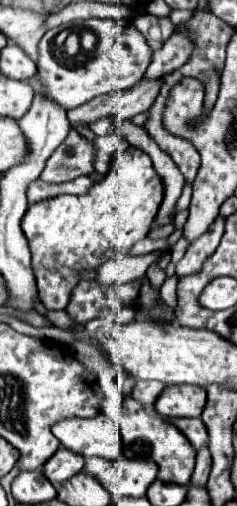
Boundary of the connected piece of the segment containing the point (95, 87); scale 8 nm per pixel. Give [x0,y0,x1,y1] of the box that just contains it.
[39,19,151,109]

